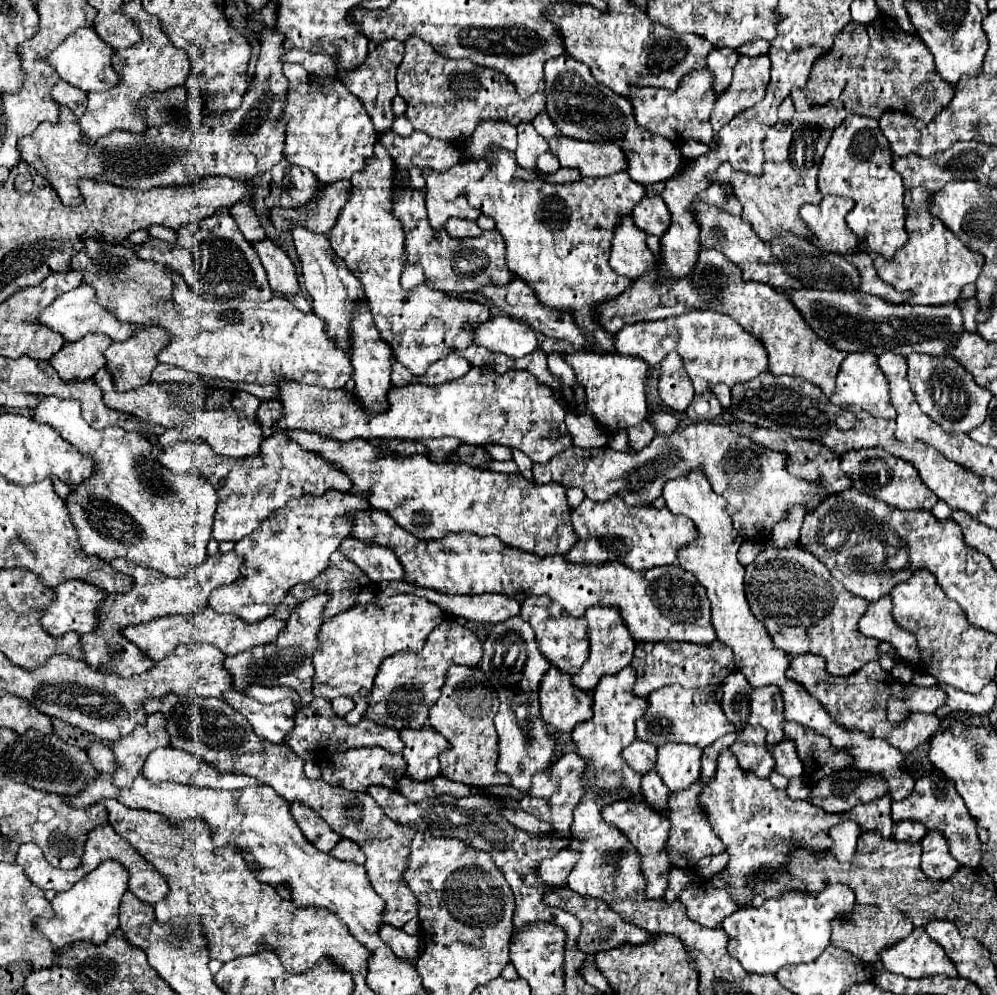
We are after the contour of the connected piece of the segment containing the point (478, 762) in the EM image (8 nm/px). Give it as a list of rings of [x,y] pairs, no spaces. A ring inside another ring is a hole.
[[[449,669],[445,689],[441,691],[437,705],[429,711],[429,725],[451,743],[451,749],[441,753],[439,757],[441,775],[445,779],[475,787],[491,787],[491,763],[497,763],[499,759],[499,737],[493,725],[497,707],[497,691],[493,689],[493,685],[489,685],[481,669]]]

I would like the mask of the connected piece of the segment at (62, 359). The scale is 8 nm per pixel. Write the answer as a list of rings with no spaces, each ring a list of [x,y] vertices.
[[[87,335],[79,341],[65,343],[51,359],[51,367],[63,381],[89,379],[105,367],[105,349],[113,343],[107,335]]]

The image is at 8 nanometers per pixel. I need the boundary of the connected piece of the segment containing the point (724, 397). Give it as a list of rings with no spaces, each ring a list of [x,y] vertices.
[[[717,385],[717,389],[713,389],[713,393],[717,395],[721,407],[725,411],[729,411],[729,407],[731,407],[731,389],[727,385]]]

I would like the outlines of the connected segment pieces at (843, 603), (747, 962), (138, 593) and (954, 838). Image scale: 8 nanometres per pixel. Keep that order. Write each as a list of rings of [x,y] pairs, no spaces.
[[[767,545],[757,555],[757,561],[745,567],[745,595],[753,615],[765,623],[777,649],[783,649],[785,653],[791,655],[801,655],[801,653],[821,655],[827,659],[827,669],[833,675],[851,675],[879,655],[879,641],[863,637],[857,629],[857,621],[867,611],[869,601],[849,593],[843,587],[843,583],[829,573],[825,565],[803,547],[777,549]]]
[[[827,885],[825,891],[821,893],[799,893],[799,891],[787,891],[781,897],[767,899],[759,907],[749,907],[749,909],[739,909],[731,917],[723,921],[723,929],[729,933],[729,953],[739,959],[739,963],[749,971],[749,973],[759,973],[759,975],[775,975],[777,969],[783,965],[791,963],[811,963],[815,961],[829,945],[831,945],[831,921],[837,917],[849,917],[855,907],[855,893],[847,885]]]
[[[235,551],[217,553],[217,555],[209,557],[207,563],[203,563],[199,569],[191,571],[187,577],[173,579],[173,577],[163,577],[161,573],[157,573],[149,567],[137,565],[133,561],[113,559],[111,565],[117,571],[133,577],[135,587],[123,595],[109,595],[105,599],[105,603],[101,603],[101,613],[99,613],[101,623],[99,623],[97,631],[91,631],[89,635],[81,637],[81,645],[85,651],[85,663],[95,667],[95,669],[105,669],[105,671],[109,669],[109,671],[123,675],[123,677],[131,677],[131,675],[149,671],[155,665],[155,661],[149,659],[135,643],[125,639],[121,635],[121,629],[149,621],[149,619],[155,619],[155,617],[161,617],[161,615],[173,615],[173,613],[195,615],[195,613],[201,613],[207,607],[207,599],[209,599],[213,589],[217,589],[221,585],[229,585],[239,577],[239,567],[243,565],[243,561],[245,561],[245,555],[239,555]]]
[[[931,769],[925,775],[921,775],[915,783],[915,791],[911,797],[903,801],[895,801],[891,805],[891,817],[893,821],[921,821],[927,825],[927,829],[937,829],[941,831],[949,845],[951,845],[951,855],[959,861],[963,867],[979,867],[981,865],[981,841],[975,831],[973,817],[969,817],[969,811],[963,803],[963,797],[957,793],[953,781],[945,777],[939,769]]]

